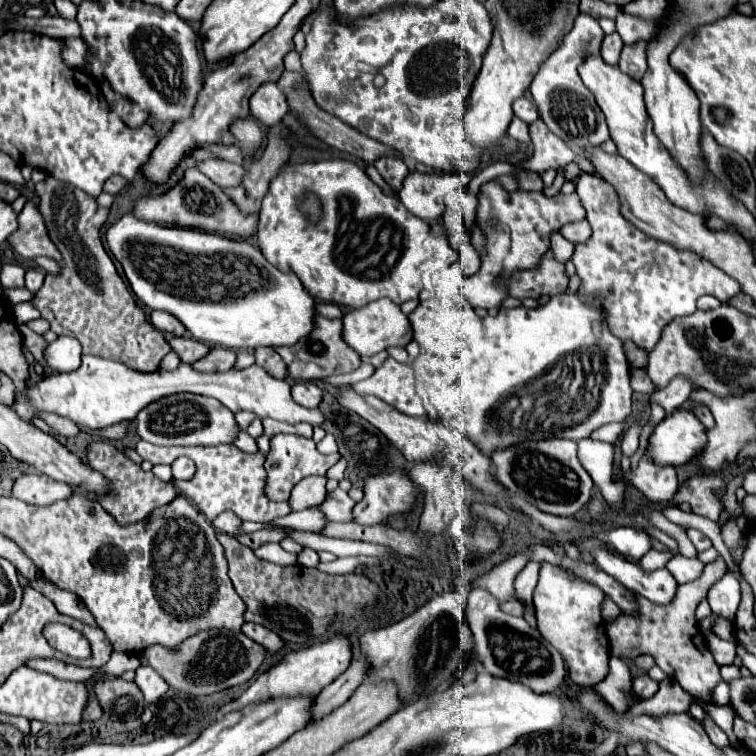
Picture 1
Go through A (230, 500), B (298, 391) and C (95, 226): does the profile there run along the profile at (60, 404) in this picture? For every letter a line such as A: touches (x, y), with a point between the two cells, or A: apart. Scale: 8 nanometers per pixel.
A: apart
B: touches (296, 401)
C: touches (121, 363)

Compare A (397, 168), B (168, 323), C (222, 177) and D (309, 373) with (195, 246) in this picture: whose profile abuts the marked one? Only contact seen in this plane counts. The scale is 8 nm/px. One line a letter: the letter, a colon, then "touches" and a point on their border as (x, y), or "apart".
A: apart
B: touches (175, 317)
C: apart
D: touches (302, 337)

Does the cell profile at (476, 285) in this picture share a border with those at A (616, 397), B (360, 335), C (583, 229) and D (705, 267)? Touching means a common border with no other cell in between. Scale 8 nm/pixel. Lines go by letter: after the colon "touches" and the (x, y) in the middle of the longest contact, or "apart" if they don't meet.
A: touches (468, 301)
B: apart
C: touches (571, 222)
D: touches (581, 204)

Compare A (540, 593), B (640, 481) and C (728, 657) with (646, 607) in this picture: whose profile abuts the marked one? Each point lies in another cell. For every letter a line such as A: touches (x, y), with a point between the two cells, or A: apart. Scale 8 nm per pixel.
A: touches (607, 639)
B: apart
C: touches (714, 658)

